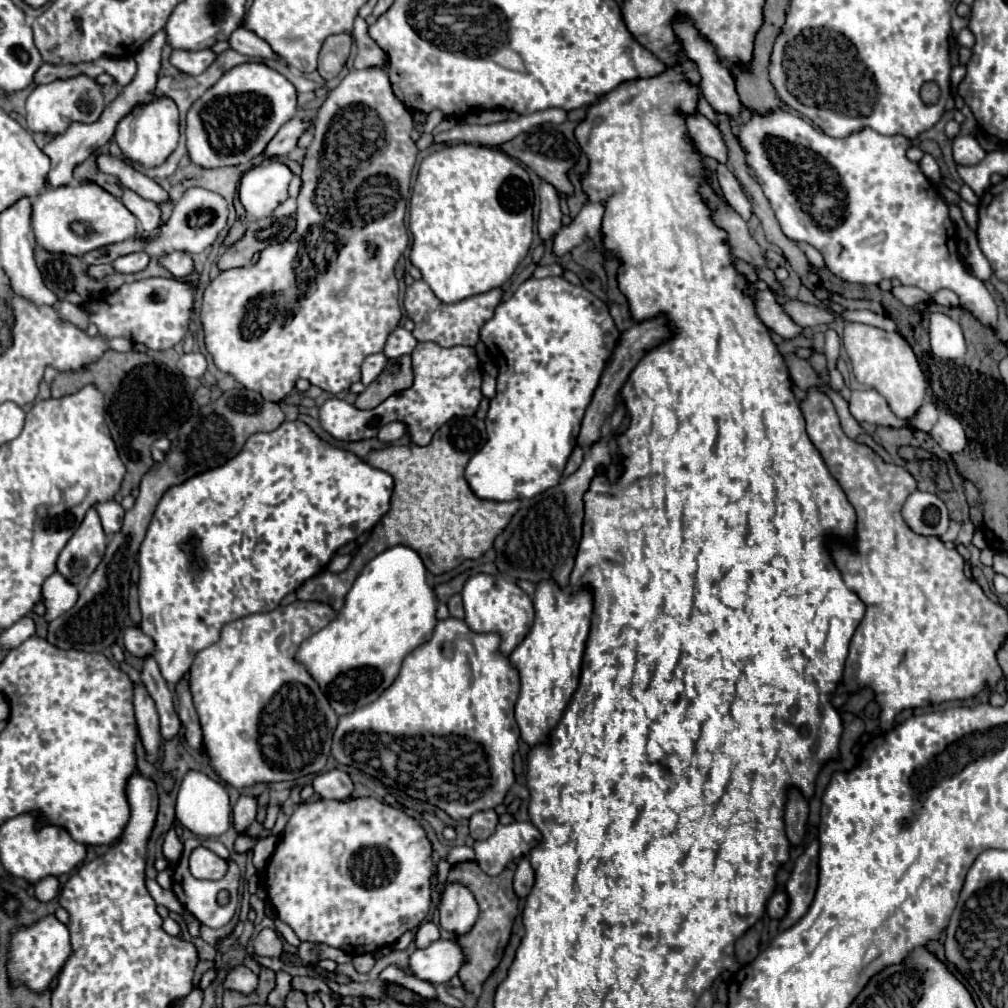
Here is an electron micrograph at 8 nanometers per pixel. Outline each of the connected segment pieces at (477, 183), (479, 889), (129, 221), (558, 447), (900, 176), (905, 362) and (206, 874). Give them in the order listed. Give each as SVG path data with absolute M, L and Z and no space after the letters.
M466 143L434 151L420 163L410 197L410 261L422 271L422 279L442 303L458 303L500 287L512 277L532 245L532 207L534 189L530 175L502 151Z
M476 861L456 863L450 869L448 881L458 881L458 883L466 885L474 893L474 897L480 905L480 915L478 915L474 927L468 933L456 935L456 941L462 943L462 947L466 951L466 959L468 959L466 967L462 967L462 971L458 973L460 981L462 981L462 987L468 993L478 993L480 991L484 981L498 967L498 963L502 959L502 953L506 949L506 943L510 939L512 923L514 923L514 917L518 915L518 897L514 895L514 889L512 889L512 877L514 877L514 873L510 869L504 869L496 877L490 877L480 869L480 865Z
M84 181L76 187L64 185L40 193L32 203L32 227L42 249L82 257L92 249L132 239L138 233L138 219L118 197L92 181Z
M562 277L528 279L508 301L496 307L494 317L480 329L480 341L488 347L494 363L498 365L496 395L490 399L486 415L488 443L466 467L466 481L480 499L526 499L558 485L566 461L576 445L582 415L616 339L618 329L606 303L584 287L572 285Z
M778 109L778 111L770 113L770 115L764 115L764 117L762 115L752 115L752 119L740 129L738 137L740 137L742 147L746 149L746 161L748 161L750 173L760 183L764 195L768 197L782 231L794 241L810 243L812 247L816 247L822 253L822 257L826 261L826 267L834 275L838 275L840 279L844 279L848 283L862 283L862 285L878 285L882 279L894 279L896 277L896 279L900 279L902 285L914 285L914 287L926 291L928 297L934 297L934 293L940 291L940 289L952 289L960 297L960 307L966 307L966 311L970 311L980 323L996 327L996 317L998 317L996 303L994 303L992 295L988 293L988 289L984 287L984 283L966 271L964 261L958 255L956 227L948 217L948 205L942 199L942 195L936 189L936 185L932 185L932 181L922 173L920 165L906 157L906 149L910 147L910 143L908 143L908 139L904 135L882 135L882 133L876 133L874 129L870 129L870 127L864 127L864 129L860 129L860 131L848 135L848 137L834 139L834 137L828 137L826 133L814 129L810 123L800 119L796 113Z
M846 323L842 343L852 361L854 377L862 385L874 387L880 395L884 395L890 409L898 417L910 419L910 415L914 415L914 411L918 411L918 407L922 405L926 391L926 377L908 341L898 333L888 333L864 323Z
M196 847L190 855L190 873L196 879L221 879L227 872L226 861L214 854L206 847Z

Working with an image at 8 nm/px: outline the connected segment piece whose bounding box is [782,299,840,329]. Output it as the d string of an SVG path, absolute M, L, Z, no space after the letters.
M790 299L782 307L794 319L794 323L798 323L804 329L814 327L814 325L822 325L822 323L830 325L836 317L840 317L838 313L832 313L832 311L828 311L824 307L816 307L816 305L806 305L798 299Z

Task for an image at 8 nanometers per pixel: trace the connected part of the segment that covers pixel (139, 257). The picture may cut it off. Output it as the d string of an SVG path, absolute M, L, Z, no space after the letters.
M140 251L134 255L124 255L122 259L116 259L114 269L118 273L138 273L138 271L146 269L148 263L150 263L150 257L144 251Z

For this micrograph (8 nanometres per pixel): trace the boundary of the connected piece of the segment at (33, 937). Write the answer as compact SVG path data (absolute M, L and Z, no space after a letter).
M54 915L44 917L28 929L20 929L12 935L10 941L10 961L8 973L14 983L26 983L34 991L42 991L50 985L52 977L64 967L64 961L70 957L70 937L66 925L62 925Z

